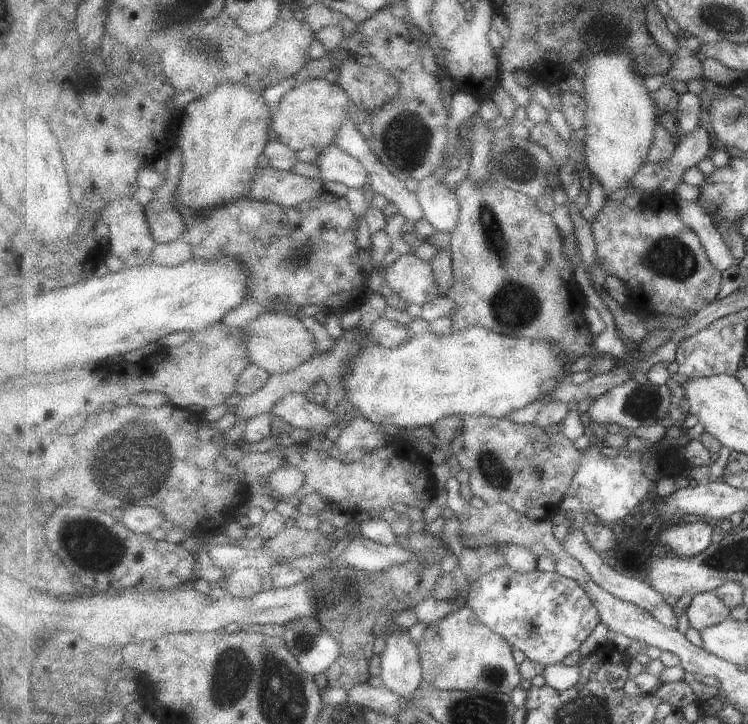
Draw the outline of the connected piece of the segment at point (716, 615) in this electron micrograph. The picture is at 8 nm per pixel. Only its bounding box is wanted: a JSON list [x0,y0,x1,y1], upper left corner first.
[686,592,732,634]

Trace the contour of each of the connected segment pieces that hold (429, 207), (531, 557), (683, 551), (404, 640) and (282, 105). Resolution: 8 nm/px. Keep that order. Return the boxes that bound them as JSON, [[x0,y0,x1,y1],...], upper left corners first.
[[415,176,461,232],[463,543,539,573],[659,524,719,557],[381,630,425,698],[270,79,356,151]]

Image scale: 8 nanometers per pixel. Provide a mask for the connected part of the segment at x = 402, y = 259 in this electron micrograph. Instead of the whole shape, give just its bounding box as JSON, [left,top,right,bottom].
[384,254,444,305]

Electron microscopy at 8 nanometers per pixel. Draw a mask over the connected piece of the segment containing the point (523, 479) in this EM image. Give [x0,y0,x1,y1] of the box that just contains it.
[453,415,585,520]

